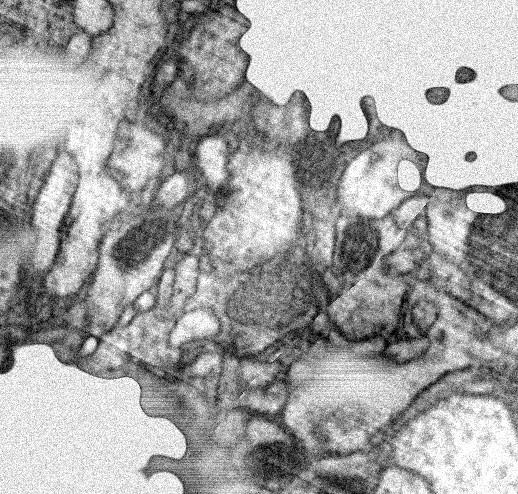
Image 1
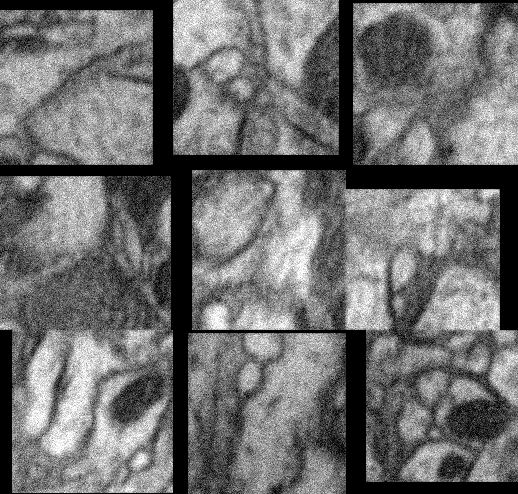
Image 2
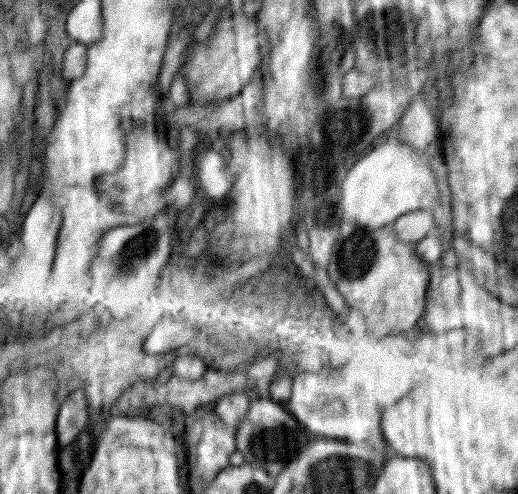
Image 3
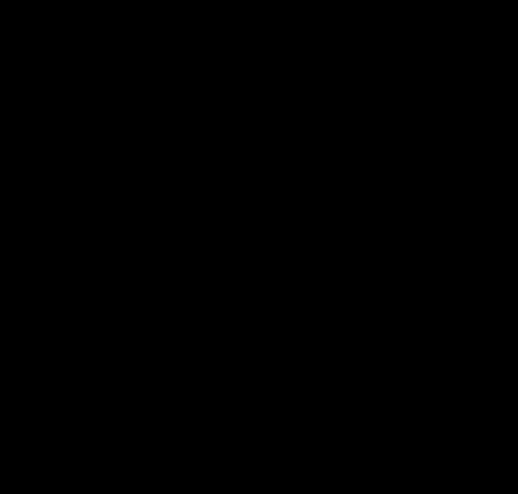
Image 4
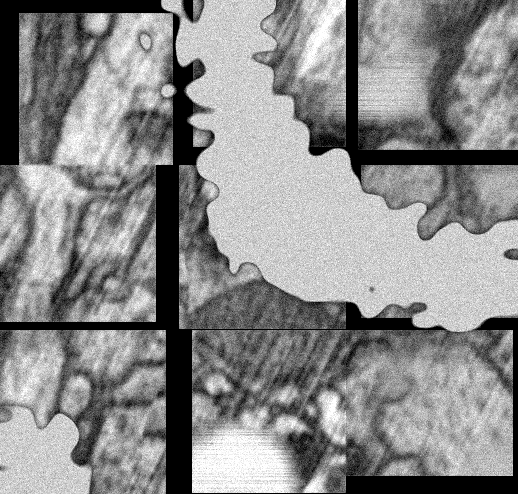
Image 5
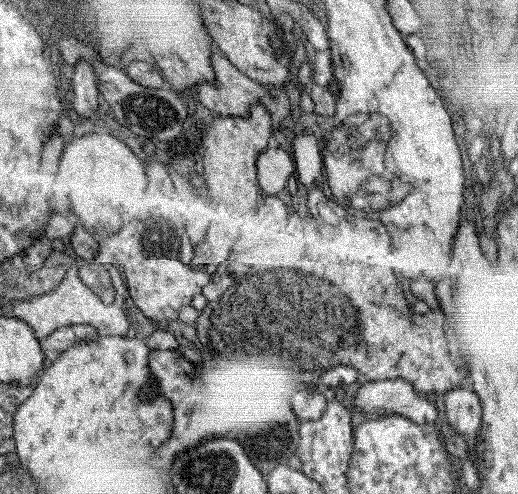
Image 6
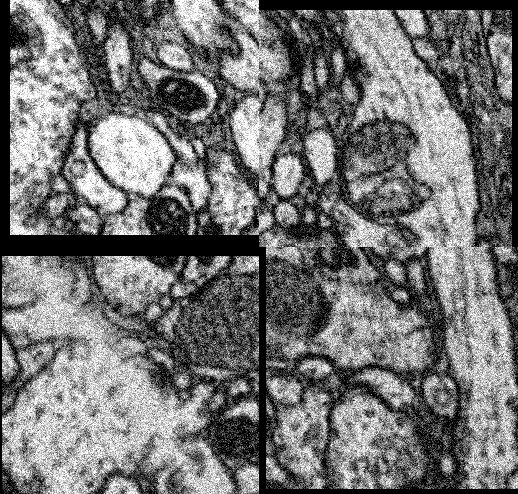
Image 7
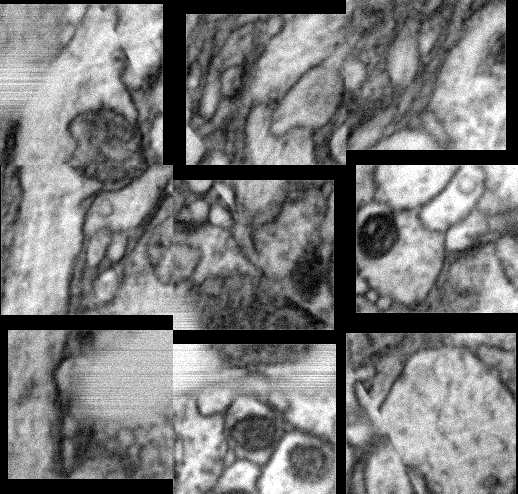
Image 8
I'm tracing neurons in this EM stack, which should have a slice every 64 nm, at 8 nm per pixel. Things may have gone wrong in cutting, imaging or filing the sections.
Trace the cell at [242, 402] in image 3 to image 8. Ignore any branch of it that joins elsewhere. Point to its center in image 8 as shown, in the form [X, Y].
[212, 398]

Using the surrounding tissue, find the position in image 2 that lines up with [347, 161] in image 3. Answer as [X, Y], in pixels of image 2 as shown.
[166, 185]

